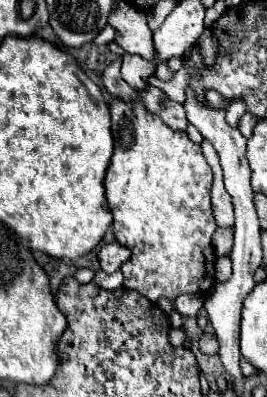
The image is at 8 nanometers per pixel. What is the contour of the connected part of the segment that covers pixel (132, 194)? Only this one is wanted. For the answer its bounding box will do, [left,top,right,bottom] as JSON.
[103,98,217,302]

